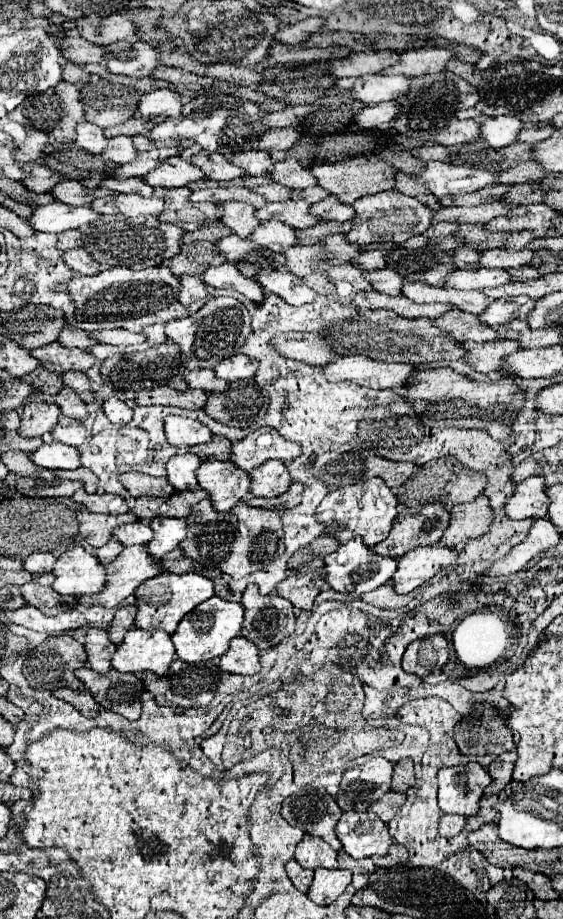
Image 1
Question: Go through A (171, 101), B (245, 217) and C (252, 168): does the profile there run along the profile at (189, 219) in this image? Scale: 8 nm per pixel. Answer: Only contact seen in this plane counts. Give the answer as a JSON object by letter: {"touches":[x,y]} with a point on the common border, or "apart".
{"A":"apart","B":{"touches":[221,211]},"C":"apart"}

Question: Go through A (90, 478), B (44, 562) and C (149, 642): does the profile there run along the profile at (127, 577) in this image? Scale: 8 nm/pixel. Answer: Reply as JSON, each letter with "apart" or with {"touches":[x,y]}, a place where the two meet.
{"A":"apart","B":"apart","C":"apart"}

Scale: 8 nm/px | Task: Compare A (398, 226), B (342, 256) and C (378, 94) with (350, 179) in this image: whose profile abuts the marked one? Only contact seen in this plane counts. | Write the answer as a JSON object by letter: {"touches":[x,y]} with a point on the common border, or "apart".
{"A":{"touches":[371,194]},"B":"apart","C":"apart"}

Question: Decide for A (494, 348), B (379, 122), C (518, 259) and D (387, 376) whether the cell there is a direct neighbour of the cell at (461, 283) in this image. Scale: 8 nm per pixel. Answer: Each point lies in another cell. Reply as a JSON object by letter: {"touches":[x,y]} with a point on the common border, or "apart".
{"A":"apart","B":"apart","C":{"touches":[492,267]},"D":"apart"}

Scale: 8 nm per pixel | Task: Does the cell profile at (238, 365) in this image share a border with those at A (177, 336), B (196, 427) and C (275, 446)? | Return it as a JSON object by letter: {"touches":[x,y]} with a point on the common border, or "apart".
{"A":{"touches":[225,359]},"B":"apart","C":"apart"}

